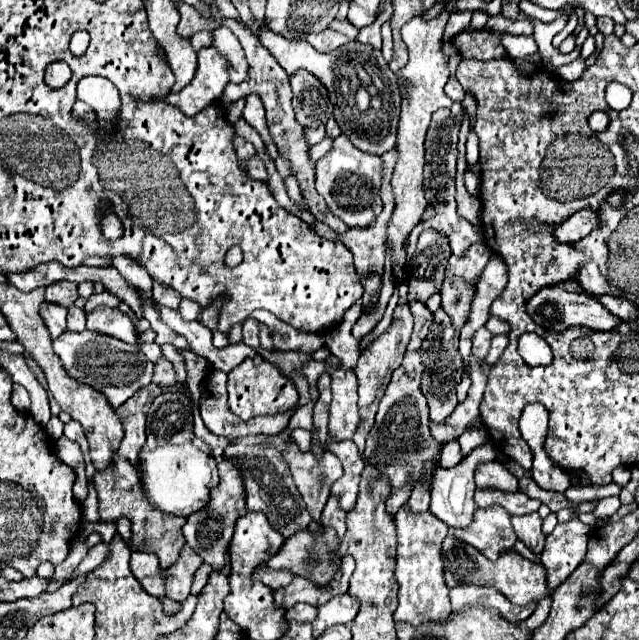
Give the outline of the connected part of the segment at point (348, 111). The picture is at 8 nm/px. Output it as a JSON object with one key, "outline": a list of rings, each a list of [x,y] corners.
{"outline":[[[264,30],[260,40],[288,74],[304,68],[326,86],[330,98],[334,100],[334,120],[338,122],[342,134],[354,142],[358,150],[380,156],[394,148],[400,118],[400,90],[394,72],[382,56],[382,50],[360,42],[348,42],[336,52],[316,52],[306,40],[288,40],[272,34],[270,30]]]}

